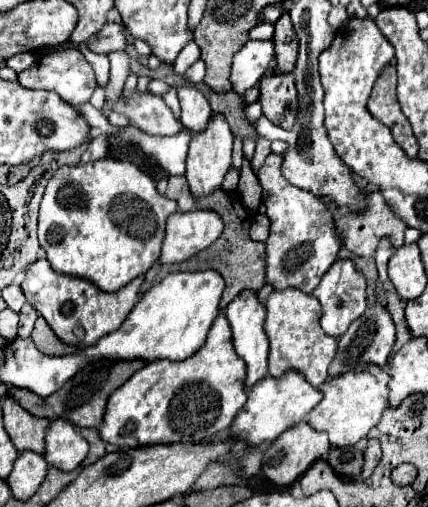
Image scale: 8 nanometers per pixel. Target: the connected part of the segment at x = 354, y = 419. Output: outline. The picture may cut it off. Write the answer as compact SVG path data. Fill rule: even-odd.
M362 364L338 378L326 380L320 386L322 400L306 416L306 422L318 432L326 432L332 446L354 446L368 436L368 432L380 422L382 412L388 408L388 382L390 376L384 368L374 364Z

